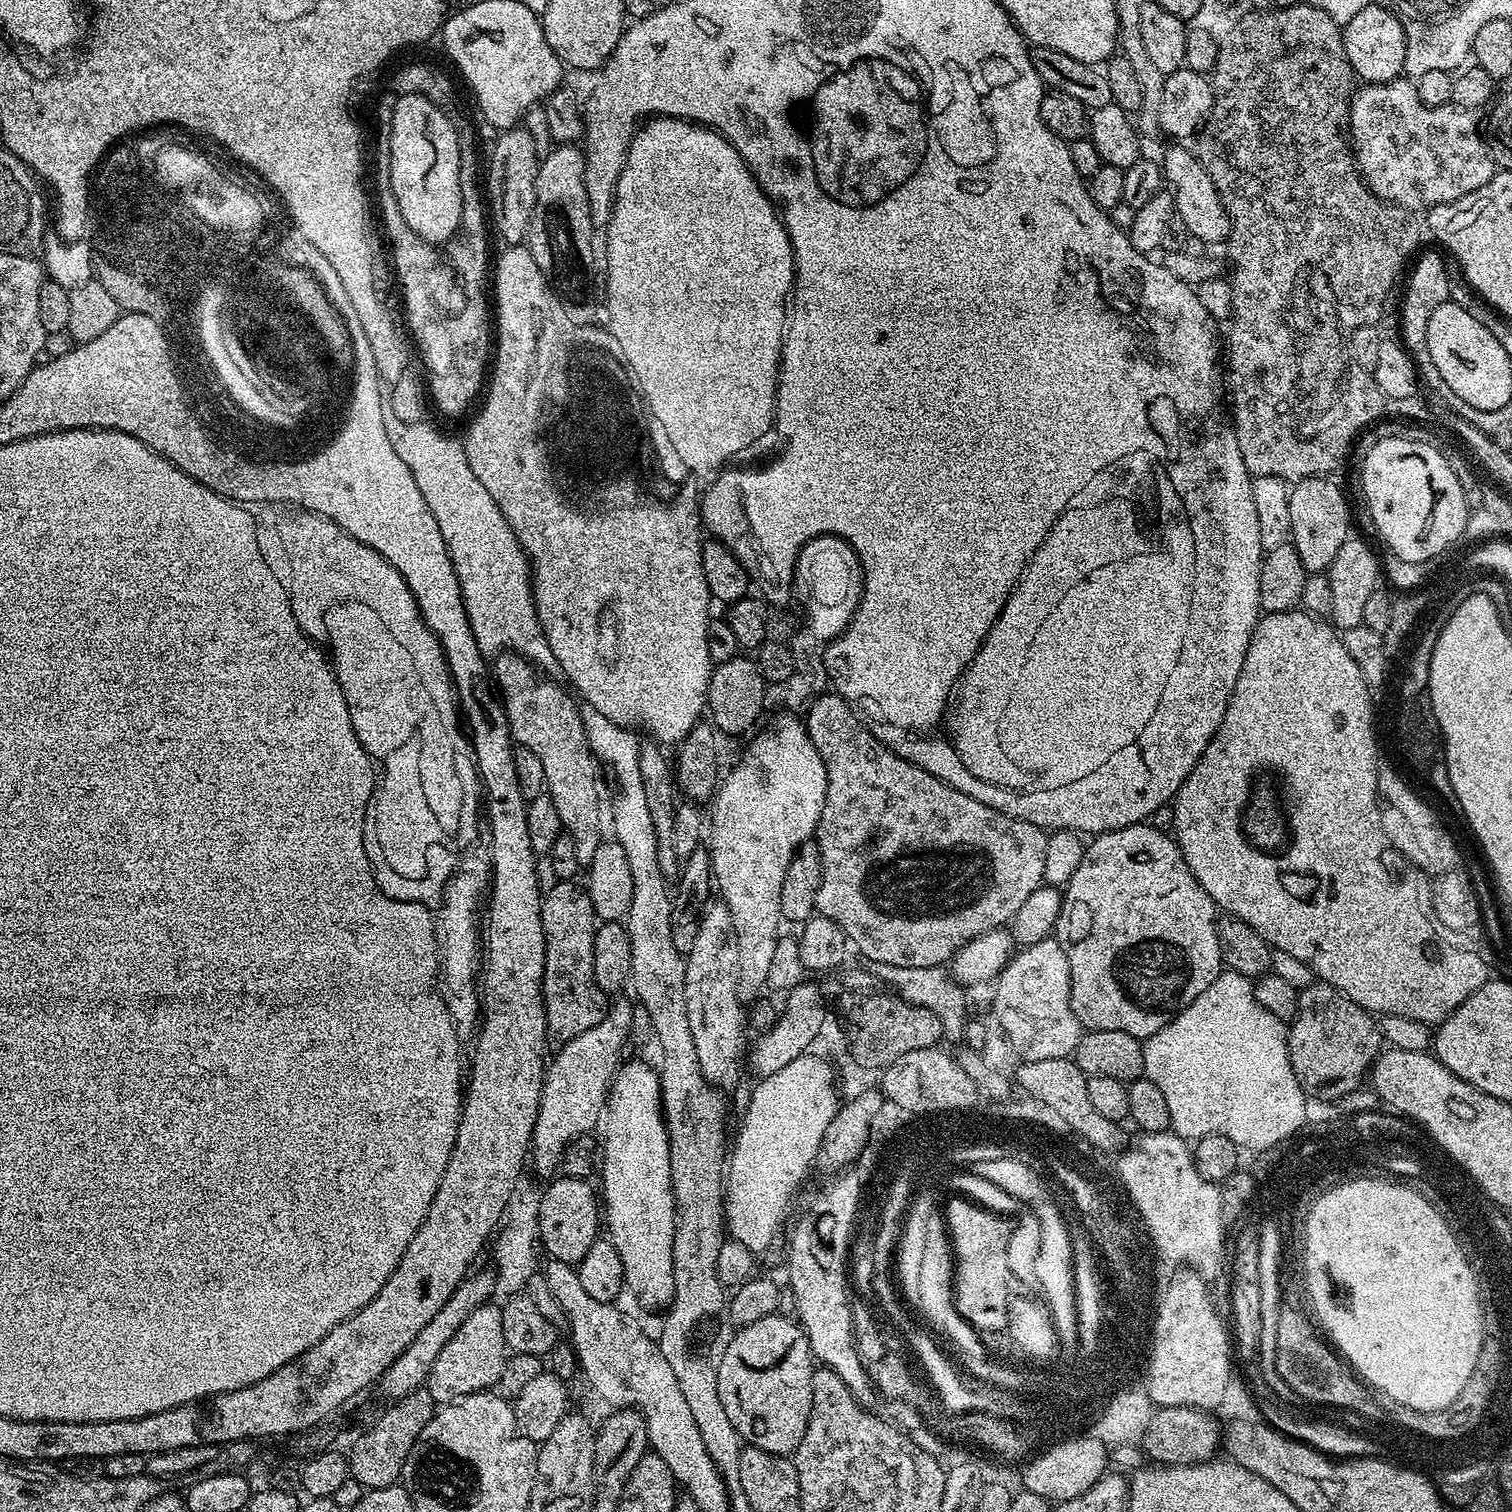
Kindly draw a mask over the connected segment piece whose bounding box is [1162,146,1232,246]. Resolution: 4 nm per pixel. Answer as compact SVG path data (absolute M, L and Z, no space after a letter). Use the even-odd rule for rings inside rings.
M1172 146L1162 159L1162 176L1174 197L1174 212L1186 222L1188 235L1202 238L1202 242L1209 246L1223 245L1227 241L1232 223L1228 217L1226 206L1214 186L1214 182L1200 167L1199 159L1187 152L1187 147Z

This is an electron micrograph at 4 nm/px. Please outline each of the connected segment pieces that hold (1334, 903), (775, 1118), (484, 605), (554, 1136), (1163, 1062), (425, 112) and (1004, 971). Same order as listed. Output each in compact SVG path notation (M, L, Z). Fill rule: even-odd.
M1303 610L1269 612L1256 621L1241 673L1228 699L1226 714L1214 738L1210 738L1202 758L1198 758L1194 770L1190 770L1186 782L1182 782L1176 792L1176 799L1172 801L1172 832L1176 845L1182 850L1182 858L1186 858L1186 866L1190 866L1190 874L1194 874L1202 890L1210 894L1217 909L1234 918L1242 918L1246 926L1254 926L1254 930L1262 934L1269 948L1290 954L1290 958L1298 958L1298 962L1306 962L1317 981L1334 986L1355 1004L1377 1017L1401 1016L1439 1026L1454 1009L1466 1002L1466 998L1470 998L1470 994L1474 994L1474 990L1486 983L1490 972L1484 965L1485 957L1479 952L1472 956L1464 956L1464 952L1452 952L1452 942L1445 948L1432 948L1430 942L1438 933L1428 929L1424 918L1404 918L1404 910L1396 908L1396 902L1402 902L1402 880L1406 880L1404 863L1400 860L1404 852L1392 845L1392 840L1384 833L1384 824L1380 821L1380 808L1376 805L1376 779L1382 760L1378 754L1362 754L1360 746L1360 736L1364 732L1368 734L1373 731L1369 727L1368 695L1365 695L1363 680L1356 665L1349 660L1347 652L1344 652L1339 640L1336 640L1336 631L1327 619Z
M805 1054L798 1058L795 1058L794 1061L790 1062L788 1066L778 1070L777 1073L770 1074L769 1076L763 1077L759 1081L760 1085L755 1085L752 1088L752 1098L748 1103L748 1107L743 1111L742 1116L744 1116L744 1125L740 1128L740 1134L735 1135L734 1143L730 1148L730 1159L726 1164L726 1195L724 1198L724 1218L726 1221L726 1232L731 1239L742 1242L742 1246L746 1246L751 1250L753 1254L761 1254L772 1243L776 1240L776 1235L780 1232L780 1227L784 1224L784 1211L788 1208L788 1203L792 1200L792 1195L796 1192L796 1187L809 1175L812 1159L814 1154L819 1152L820 1143L822 1142L822 1133L824 1132L824 1126L827 1124L830 1118L834 1118L836 1113L836 1087L838 1085L838 1079L834 1073L832 1073L833 1066L827 1059L822 1057L816 1057L809 1054Z
M388 394L382 398L382 422L386 426L386 438L390 438L390 446L394 446L398 458L402 458L402 462L406 462L410 469L410 474L414 474L414 482L418 482L418 490L422 490L422 498L426 498L426 506L430 506L430 514L434 514L434 522L438 522L438 530L442 530L454 574L458 574L466 618L470 622L470 630L474 630L478 650L485 658L495 658L505 650L519 652L541 672L559 673L558 658L554 658L554 650L550 650L550 642L546 642L546 634L538 622L536 603L532 597L532 570L528 556L514 530L498 510L490 490L486 490L486 486L482 486L482 482L474 478L474 470L470 470L463 443L459 439L451 440L450 437L443 436L438 429L431 428L428 422L402 422L402 418L394 414L394 406L390 406Z
M631 999L629 1000L620 1000L617 1004L615 1001L605 1012L602 1022L598 1022L598 1026L590 1026L590 1030L578 1034L574 1039L563 1041L559 1045L560 1053L553 1060L551 1057L544 1073L544 1089L540 1095L538 1118L532 1131L530 1145L530 1168L533 1168L538 1175L548 1176L547 1178L555 1177L566 1146L570 1146L570 1142L574 1142L574 1138L589 1135L593 1131L592 1127L596 1123L597 1125L601 1123L602 1117L605 1115L612 1081L622 1064L620 1055L624 1052L624 1043L628 1044L632 1035L631 1014L634 1004Z
M1221 971L1216 980L1210 982L1210 986L1206 990L1202 990L1202 994L1198 994L1198 998L1194 998L1194 1002L1190 1002L1190 1006L1186 1006L1176 1013L1170 1023L1162 1026L1162 1030L1158 1030L1158 1034L1149 1036L1147 1040L1143 1041L1144 1076L1150 1082L1154 1082L1154 1086L1158 1086L1158 1090L1162 1090L1162 1095L1166 1097L1172 1119L1171 1131L1175 1132L1177 1136L1183 1136L1189 1142L1201 1140L1203 1136L1219 1136L1227 1133L1234 1140L1244 1140L1244 1144L1271 1144L1285 1133L1292 1132L1292 1129L1299 1124L1298 1113L1302 1112L1299 1086L1294 1086L1292 1092L1288 1090L1288 1071L1292 1069L1288 1057L1288 1029L1285 1021L1274 1018L1274 1014L1270 1014L1270 1010L1262 1010L1262 1006L1258 1006L1252 985L1253 981L1249 977L1237 972ZM1288 1096L1294 1096L1294 1100L1290 1101Z
M422 94L397 95L389 142L390 186L402 218L425 243L444 246L460 231L464 205L459 186L460 147L451 115Z
M1054 938L1021 947L1008 964L999 969L992 1008L1002 1031L1008 1035L1021 1061L1071 1057L1082 1029L1070 1006L1070 962Z

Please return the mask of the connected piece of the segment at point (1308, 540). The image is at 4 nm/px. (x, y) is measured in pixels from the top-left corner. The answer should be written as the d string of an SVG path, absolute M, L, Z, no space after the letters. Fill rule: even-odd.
M1311 476L1305 480L1295 481L1291 485L1290 526L1292 535L1290 542L1302 559L1305 569L1313 572L1327 571L1342 542L1349 539L1348 532L1348 500L1344 492L1328 476Z

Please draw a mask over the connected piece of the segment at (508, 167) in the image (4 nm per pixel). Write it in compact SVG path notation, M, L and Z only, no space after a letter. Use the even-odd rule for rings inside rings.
M523 126L505 128L492 144L492 157L488 160L488 188L486 184L486 204L490 209L490 220L494 232L501 236L508 246L520 246L527 241L528 231L532 225L532 215L536 205L536 175L540 169L541 157L536 155L534 140Z

